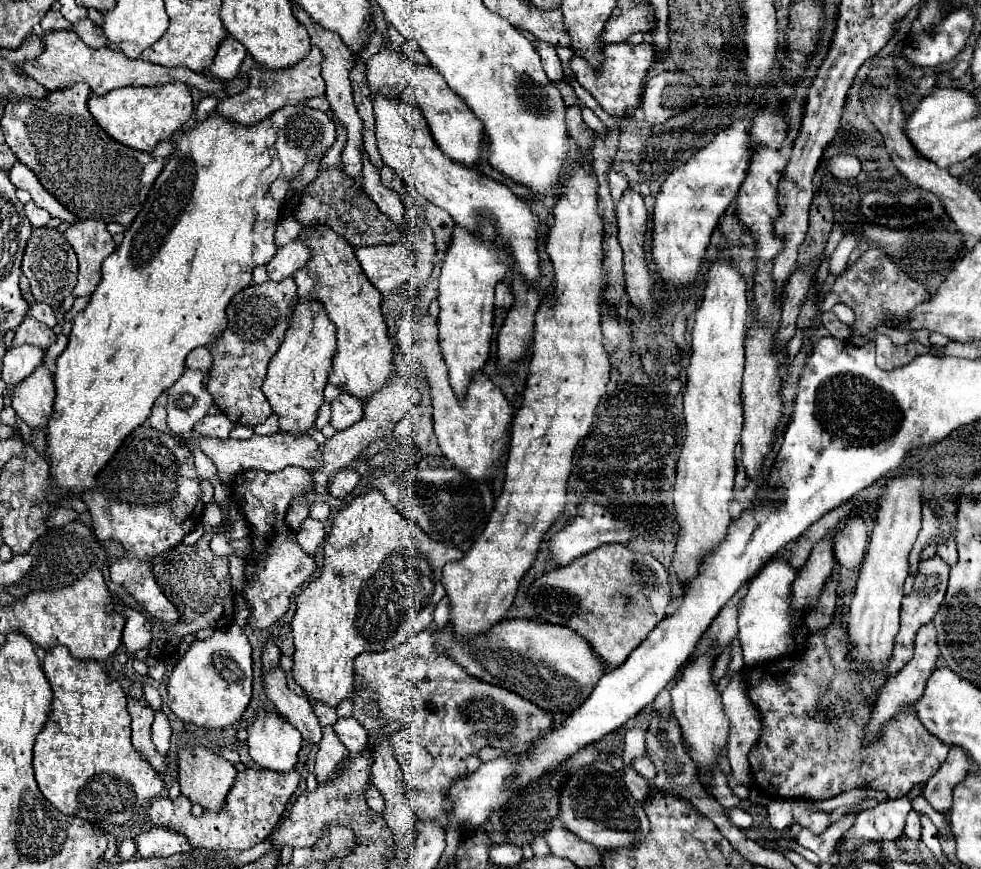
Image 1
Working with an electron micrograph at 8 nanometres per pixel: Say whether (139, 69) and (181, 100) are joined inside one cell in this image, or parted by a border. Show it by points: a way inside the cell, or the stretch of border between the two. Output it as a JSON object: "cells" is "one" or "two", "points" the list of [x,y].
{"cells":"two","points":[[91,93],[102,95],[107,94],[110,90],[123,87],[156,87],[174,82],[184,82],[191,89]]}

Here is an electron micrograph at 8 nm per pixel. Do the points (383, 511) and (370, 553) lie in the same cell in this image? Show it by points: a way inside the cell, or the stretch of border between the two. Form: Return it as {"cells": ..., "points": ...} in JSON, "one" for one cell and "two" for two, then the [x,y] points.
{"cells":"one","points":[[383,532]]}

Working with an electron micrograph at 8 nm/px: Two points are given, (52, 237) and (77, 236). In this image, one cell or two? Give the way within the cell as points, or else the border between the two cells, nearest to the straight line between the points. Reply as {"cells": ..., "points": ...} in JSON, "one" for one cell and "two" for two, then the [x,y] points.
{"cells":"two","points":[[65,232],[67,241],[70,242],[70,244],[74,247],[79,266],[77,284],[74,288],[74,291],[72,292],[72,295]]}

